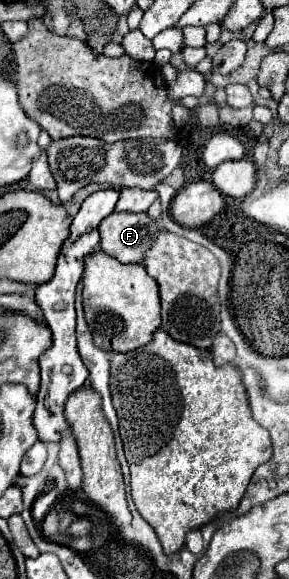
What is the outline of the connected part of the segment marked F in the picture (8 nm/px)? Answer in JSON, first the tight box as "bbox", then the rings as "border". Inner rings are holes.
{"bbox":[99,211,159,263],"border":[[[113,211],[109,217],[103,219],[103,223],[99,225],[101,231],[101,249],[115,257],[121,263],[141,263],[145,257],[145,251],[151,249],[159,227],[155,223],[155,219],[151,219],[147,213],[117,213]]]}

